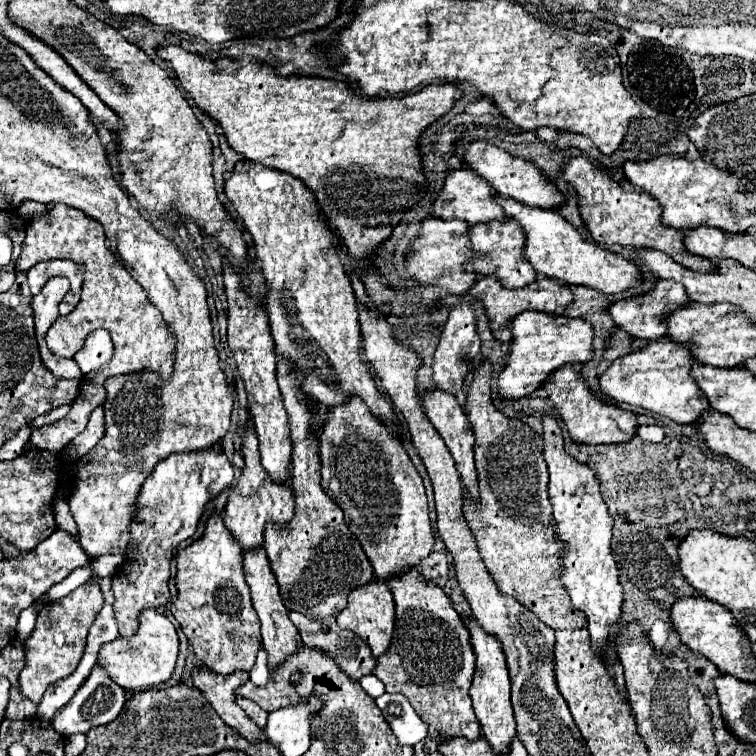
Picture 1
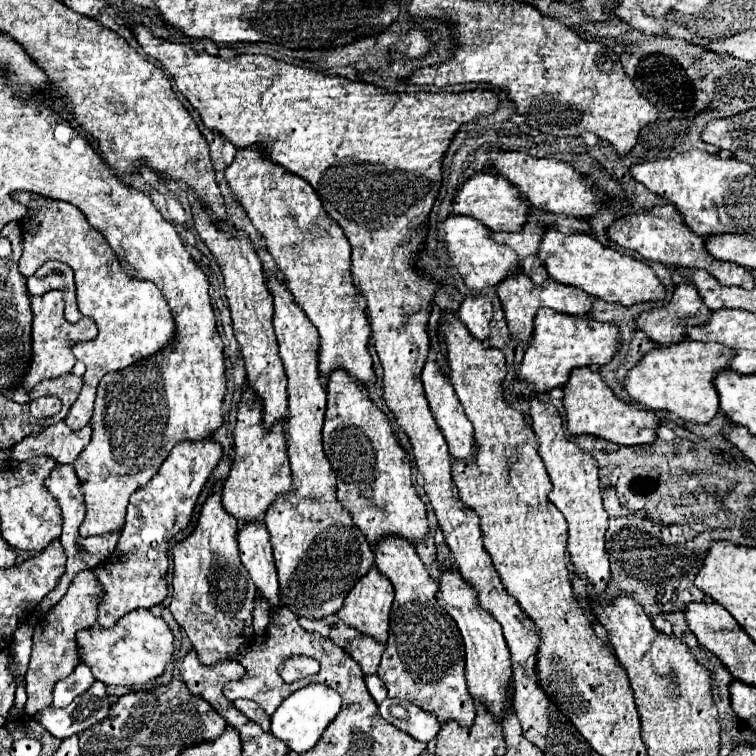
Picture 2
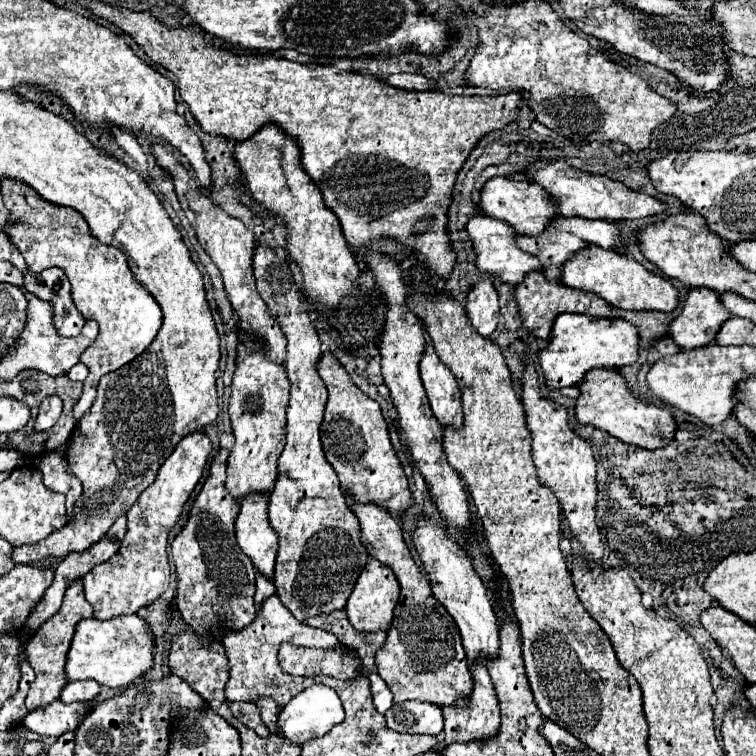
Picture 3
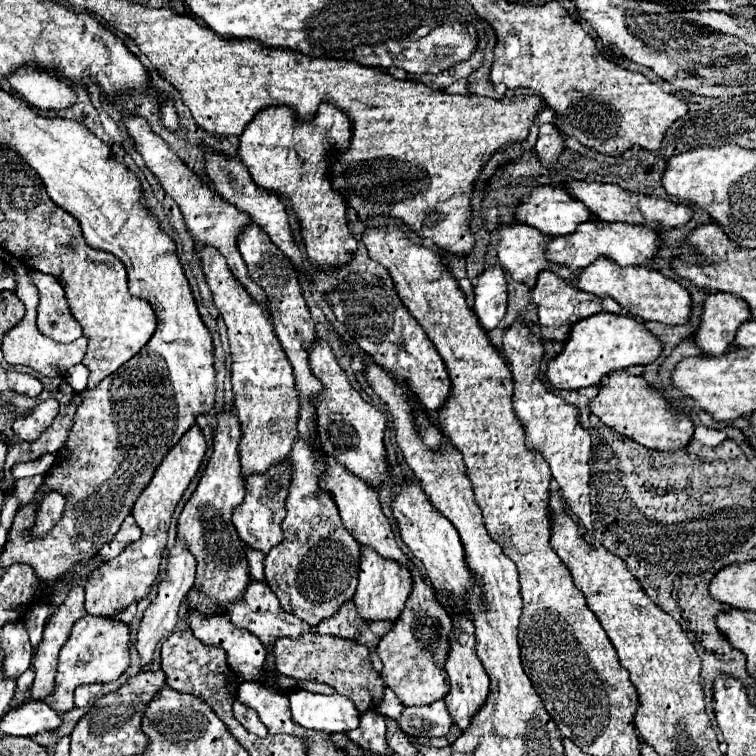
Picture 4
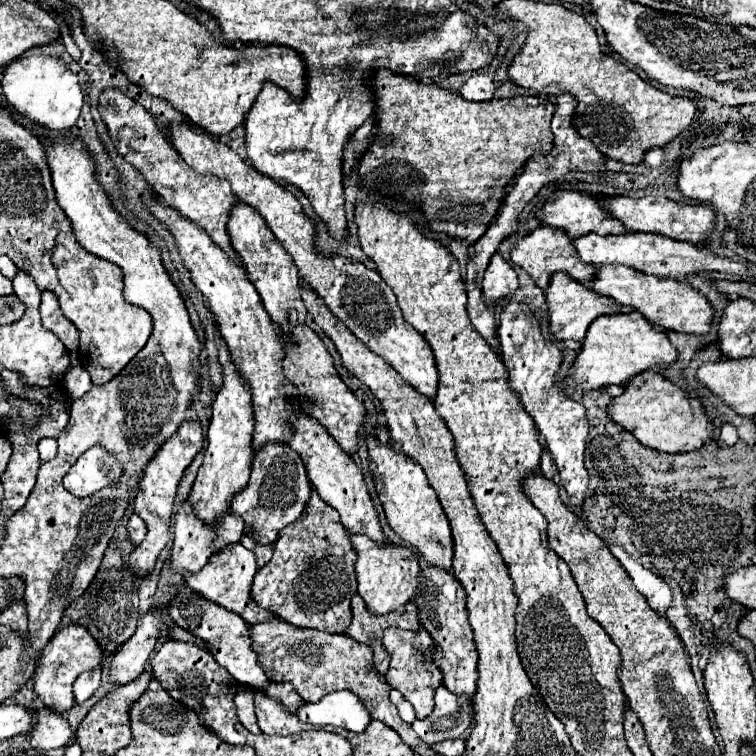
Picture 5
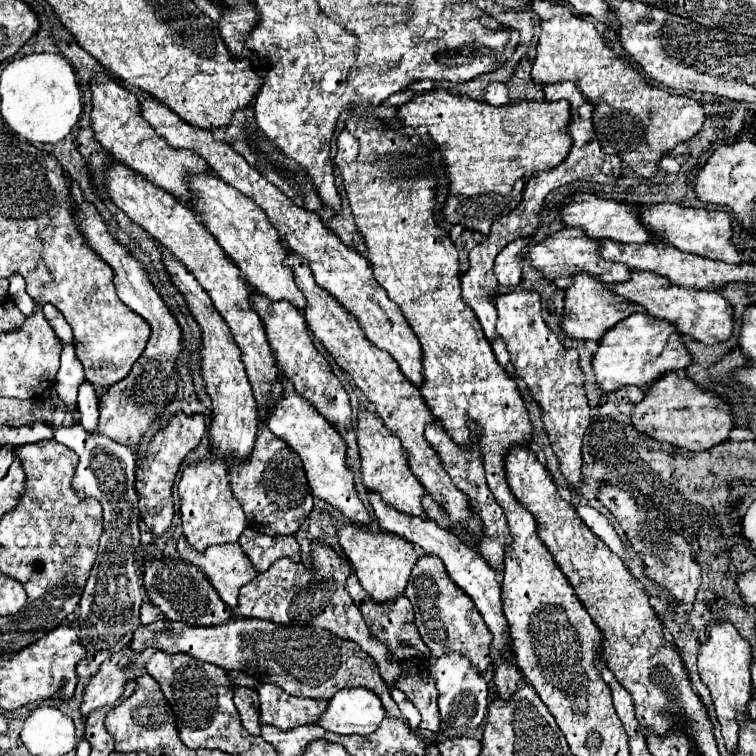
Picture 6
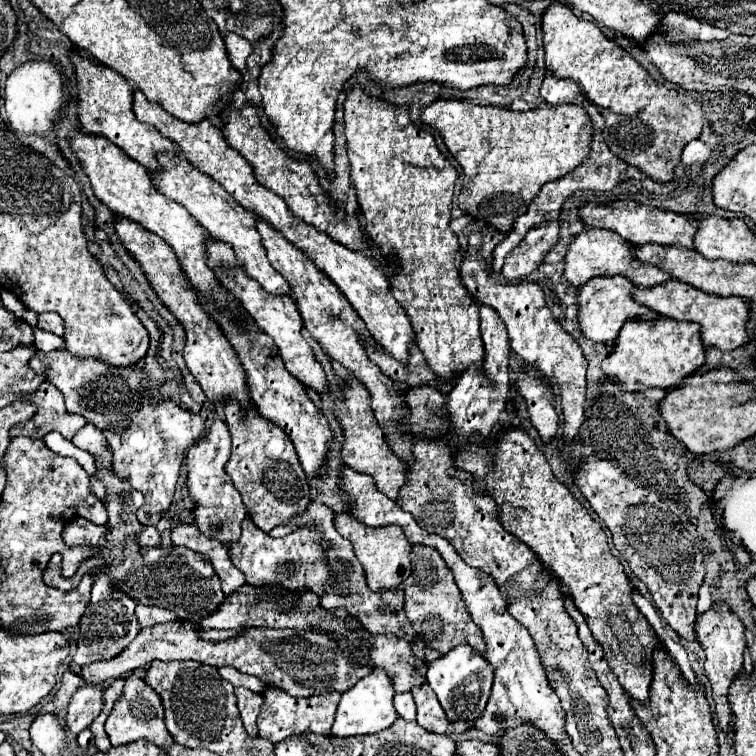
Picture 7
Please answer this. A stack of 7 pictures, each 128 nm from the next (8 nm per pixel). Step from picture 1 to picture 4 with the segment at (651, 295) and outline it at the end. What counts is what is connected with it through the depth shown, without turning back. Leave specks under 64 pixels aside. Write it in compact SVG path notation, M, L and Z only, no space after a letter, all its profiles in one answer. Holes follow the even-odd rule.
M710 292L702 304L702 316L694 332L694 342L702 354L724 354L734 346L732 336L736 328L750 318L748 306L740 298L724 292Z

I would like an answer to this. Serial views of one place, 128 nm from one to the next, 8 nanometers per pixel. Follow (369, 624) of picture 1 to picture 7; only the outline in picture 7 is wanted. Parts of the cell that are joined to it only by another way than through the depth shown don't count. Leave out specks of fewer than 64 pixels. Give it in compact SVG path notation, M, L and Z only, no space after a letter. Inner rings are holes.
M336 514L334 518L334 526L336 530L352 542L354 554L360 560L364 574L366 574L366 582L370 586L370 590L380 592L380 590L392 590L398 588L408 572L410 572L410 554L412 554L412 544L406 540L404 532L396 526L384 526L384 528L370 528L362 522L358 522L354 516L350 514Z

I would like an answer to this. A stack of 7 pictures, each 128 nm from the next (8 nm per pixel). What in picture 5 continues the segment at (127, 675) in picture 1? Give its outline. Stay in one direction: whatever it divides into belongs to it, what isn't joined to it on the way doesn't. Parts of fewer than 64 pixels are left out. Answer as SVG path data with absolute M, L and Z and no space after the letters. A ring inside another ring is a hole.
M80 624L64 626L60 632L54 634L54 638L48 642L48 646L42 650L42 656L38 658L38 672L34 674L34 692L52 712L66 714L74 706L72 696L74 680L82 672L102 666L102 662L104 662L104 650L96 642L96 638L88 632L88 628Z

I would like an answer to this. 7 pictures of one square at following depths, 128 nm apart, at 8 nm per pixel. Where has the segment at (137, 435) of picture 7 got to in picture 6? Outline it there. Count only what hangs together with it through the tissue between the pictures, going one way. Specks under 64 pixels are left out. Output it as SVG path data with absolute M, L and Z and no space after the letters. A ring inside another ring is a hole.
M176 414L170 418L168 426L160 430L148 444L146 452L140 458L140 466L136 470L136 492L140 496L140 516L146 522L146 526L152 530L152 536L162 536L172 522L174 508L172 508L172 484L174 478L180 470L180 464L192 452L198 444L200 438L206 430L206 422L202 414L186 416L186 414Z

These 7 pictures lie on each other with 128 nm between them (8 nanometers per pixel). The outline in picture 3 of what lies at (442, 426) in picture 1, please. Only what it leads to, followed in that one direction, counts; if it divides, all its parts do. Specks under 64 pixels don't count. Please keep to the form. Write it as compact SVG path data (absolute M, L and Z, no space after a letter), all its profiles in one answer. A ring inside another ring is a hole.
M428 342L424 356L420 360L420 376L430 400L430 408L440 424L452 430L460 430L462 420L462 402L456 378L452 372L440 362L434 346Z

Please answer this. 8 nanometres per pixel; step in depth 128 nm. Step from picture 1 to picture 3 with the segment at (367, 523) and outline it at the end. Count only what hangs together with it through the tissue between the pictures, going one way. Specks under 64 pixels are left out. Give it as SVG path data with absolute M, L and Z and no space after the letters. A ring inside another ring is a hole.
M324 352L318 362L318 374L328 388L328 402L324 410L324 422L320 428L322 448L340 478L340 488L352 502L376 504L396 518L402 518L410 506L414 506L412 492L404 468L390 444L388 426L380 412L378 402L366 396L348 376L346 368L332 352Z

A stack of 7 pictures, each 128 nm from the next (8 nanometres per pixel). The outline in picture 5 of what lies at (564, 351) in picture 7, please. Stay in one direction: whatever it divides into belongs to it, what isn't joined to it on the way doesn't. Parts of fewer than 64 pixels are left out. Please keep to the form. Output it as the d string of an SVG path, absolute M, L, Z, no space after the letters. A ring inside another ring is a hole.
M518 302L506 304L498 326L498 340L502 346L502 362L508 370L510 388L518 394L522 408L532 416L538 432L544 436L546 448L554 464L558 466L558 474L562 486L568 492L570 504L582 508L588 488L588 472L584 468L588 420L584 414L586 408L566 398L554 382L554 374L558 372L558 366L562 362L562 352L554 342L546 340L540 334L540 324L534 318L534 314Z

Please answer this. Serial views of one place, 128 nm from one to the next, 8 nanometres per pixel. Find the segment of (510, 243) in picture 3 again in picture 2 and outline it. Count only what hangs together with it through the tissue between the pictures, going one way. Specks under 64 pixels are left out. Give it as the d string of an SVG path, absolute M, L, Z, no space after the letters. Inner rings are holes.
M448 216L444 222L444 246L452 260L452 266L458 270L458 274L464 278L464 284L470 290L484 290L488 286L496 286L504 276L510 274L510 270L516 270L516 254L506 244L498 244L494 240L488 240L490 228L484 228L484 224L468 218L468 216Z

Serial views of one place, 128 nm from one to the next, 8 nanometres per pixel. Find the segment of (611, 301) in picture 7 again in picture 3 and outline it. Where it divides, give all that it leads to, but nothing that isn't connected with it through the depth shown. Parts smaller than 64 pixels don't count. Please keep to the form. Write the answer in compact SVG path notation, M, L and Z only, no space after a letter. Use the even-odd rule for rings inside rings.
M528 272L526 278L520 282L520 286L516 286L514 298L522 316L522 328L538 338L548 338L552 320L560 312L574 312L574 314L588 314L588 316L602 316L602 318L612 316L612 306L606 304L600 296L592 292L580 292L576 288L568 288L562 282L548 282L542 272Z

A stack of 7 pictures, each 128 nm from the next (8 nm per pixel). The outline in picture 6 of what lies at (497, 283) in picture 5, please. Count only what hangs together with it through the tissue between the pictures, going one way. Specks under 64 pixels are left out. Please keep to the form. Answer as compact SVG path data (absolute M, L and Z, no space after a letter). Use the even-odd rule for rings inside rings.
M520 238L510 242L494 260L494 276L500 286L518 286L522 272L522 248L530 242L530 238Z

